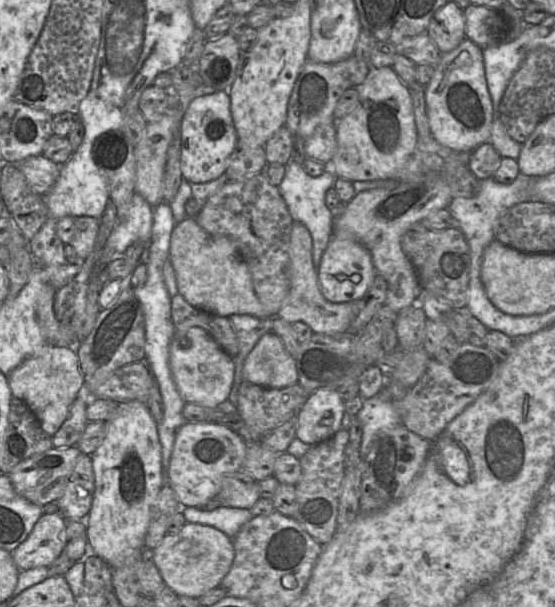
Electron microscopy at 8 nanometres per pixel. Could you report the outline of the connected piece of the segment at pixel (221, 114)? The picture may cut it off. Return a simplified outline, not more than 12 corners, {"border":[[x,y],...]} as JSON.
{"border":[[228,91],[193,99],[181,122],[189,183],[223,175],[238,136]]}

